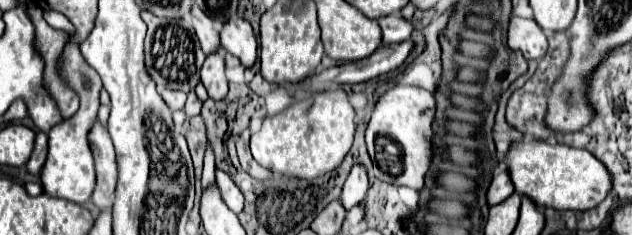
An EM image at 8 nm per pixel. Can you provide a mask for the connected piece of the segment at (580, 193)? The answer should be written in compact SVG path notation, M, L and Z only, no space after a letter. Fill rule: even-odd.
M542 139L534 141L514 141L504 157L510 181L514 191L522 197L528 197L538 207L552 209L576 209L586 211L596 207L612 189L612 177L608 169L592 157L586 149L576 149L560 143L548 143Z

